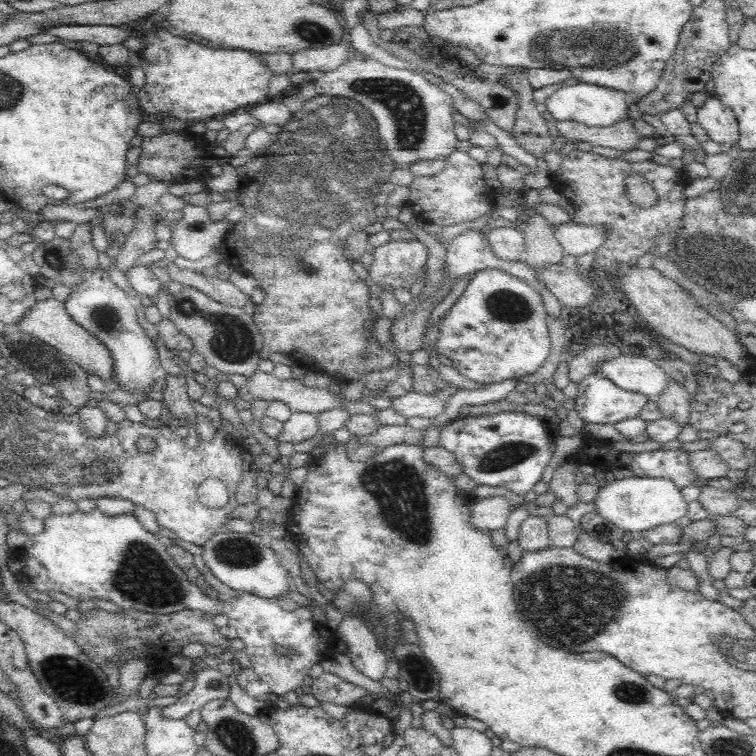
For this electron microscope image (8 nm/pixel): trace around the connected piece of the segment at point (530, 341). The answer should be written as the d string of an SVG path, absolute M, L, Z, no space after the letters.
M499 268L473 273L467 288L440 324L435 344L466 378L484 384L536 372L550 354L547 314L540 293L517 276Z

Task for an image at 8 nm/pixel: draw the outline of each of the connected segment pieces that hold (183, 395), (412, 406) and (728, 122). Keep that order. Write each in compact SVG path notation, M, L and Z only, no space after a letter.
M184 374L168 375L163 387L163 402L170 408L174 418L188 418L195 422L197 412L190 405L188 397L188 378Z
M446 388L430 393L412 390L399 397L390 398L386 404L406 418L410 418L410 416L436 418L444 412L450 395L452 395L451 391Z
M713 94L697 108L697 124L706 130L714 142L719 142L726 149L736 147L739 131L737 117Z

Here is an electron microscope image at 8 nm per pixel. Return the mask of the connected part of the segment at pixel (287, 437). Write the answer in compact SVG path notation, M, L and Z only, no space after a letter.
M293 412L283 424L283 431L277 436L277 442L299 443L304 440L315 442L319 438L319 426L316 412Z

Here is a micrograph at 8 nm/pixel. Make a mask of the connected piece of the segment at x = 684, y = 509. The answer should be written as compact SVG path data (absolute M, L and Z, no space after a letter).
M663 476L637 477L621 480L615 479L599 490L594 500L596 512L606 520L616 524L622 531L633 531L641 534L643 531L651 530L662 524L674 524L683 519L689 512L690 503L684 500L681 488L674 484L673 480Z

